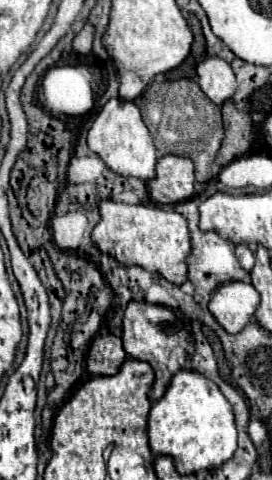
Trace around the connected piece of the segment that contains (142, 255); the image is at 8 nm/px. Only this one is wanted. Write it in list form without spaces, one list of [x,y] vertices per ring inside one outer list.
[[[111,199],[99,201],[101,221],[91,233],[91,241],[101,253],[117,259],[121,265],[137,265],[147,271],[159,273],[175,285],[187,281],[185,257],[191,249],[187,219],[181,213],[165,211],[153,203],[149,205],[125,205]]]

